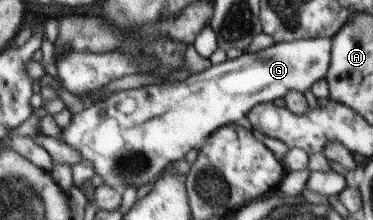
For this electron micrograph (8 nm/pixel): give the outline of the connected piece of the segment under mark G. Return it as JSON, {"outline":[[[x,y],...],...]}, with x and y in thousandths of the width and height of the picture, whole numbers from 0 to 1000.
{"outline":[[[877,168],[759,186],[686,241],[651,236],[633,268],[609,268],[584,295],[566,295],[552,323],[512,341],[483,373],[442,373],[426,400],[394,391],[314,418],[196,523],[190,564],[166,586],[169,618],[161,636],[217,691],[223,727],[249,736],[257,791],[276,809],[282,841],[300,845],[319,882],[330,882],[340,850],[373,855],[410,827],[429,782],[450,768],[472,727],[496,714],[512,677],[534,677],[558,614],[568,614],[584,582],[611,564],[641,564],[662,582],[665,509],[686,473],[729,468],[743,445],[764,441],[775,414],[802,414],[812,427],[823,418],[853,364],[874,355],[887,232],[890,182]]]}

